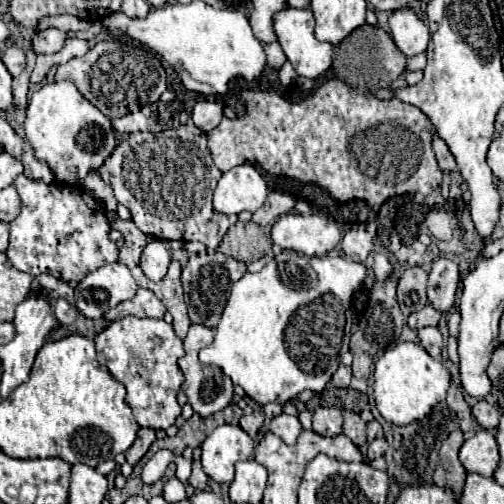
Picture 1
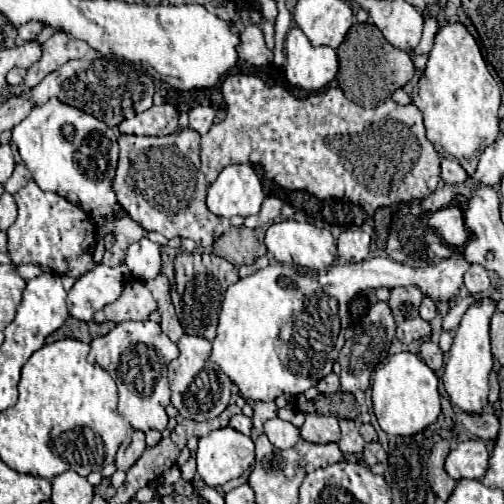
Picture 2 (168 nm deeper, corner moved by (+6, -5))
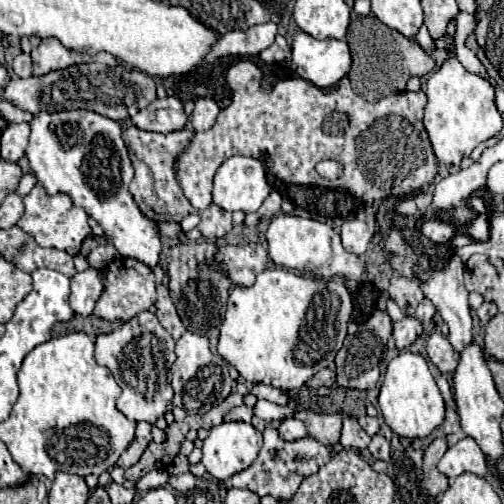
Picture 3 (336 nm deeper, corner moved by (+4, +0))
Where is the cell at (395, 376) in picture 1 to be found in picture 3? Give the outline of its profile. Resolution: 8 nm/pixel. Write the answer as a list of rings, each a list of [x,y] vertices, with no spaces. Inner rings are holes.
[[[401,351],[395,359],[389,361],[379,391],[379,409],[391,431],[409,439],[427,437],[435,427],[443,423],[445,403],[425,357],[419,353]]]

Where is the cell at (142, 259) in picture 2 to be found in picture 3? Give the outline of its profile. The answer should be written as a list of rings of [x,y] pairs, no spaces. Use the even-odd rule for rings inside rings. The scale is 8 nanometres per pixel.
[[[83,109],[37,113],[29,125],[31,137],[25,155],[45,191],[49,195],[67,193],[77,207],[83,207],[105,229],[121,257],[137,259],[153,269],[159,263],[161,239],[153,229],[153,221],[139,211],[127,189],[133,179],[133,167],[121,139],[121,125]]]

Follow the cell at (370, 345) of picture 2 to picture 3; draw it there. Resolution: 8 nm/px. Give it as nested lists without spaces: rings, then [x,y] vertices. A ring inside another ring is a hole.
[[[377,309],[363,327],[359,327],[359,331],[355,335],[347,335],[343,347],[339,349],[335,363],[337,363],[337,385],[345,387],[345,389],[373,389],[379,381],[381,375],[381,357],[383,351],[387,347],[387,341],[391,337],[391,317],[387,315],[387,311]]]

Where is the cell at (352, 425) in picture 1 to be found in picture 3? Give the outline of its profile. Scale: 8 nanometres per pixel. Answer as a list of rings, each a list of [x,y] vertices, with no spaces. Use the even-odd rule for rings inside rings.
[[[343,417],[343,433],[341,433],[341,445],[345,449],[357,449],[363,451],[371,443],[371,437],[361,429],[355,417]]]

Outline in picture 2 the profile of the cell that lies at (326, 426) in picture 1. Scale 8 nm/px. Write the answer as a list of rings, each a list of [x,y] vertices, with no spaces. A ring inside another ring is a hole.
[[[307,414],[305,424],[301,426],[301,438],[313,444],[339,442],[339,424],[335,416]]]

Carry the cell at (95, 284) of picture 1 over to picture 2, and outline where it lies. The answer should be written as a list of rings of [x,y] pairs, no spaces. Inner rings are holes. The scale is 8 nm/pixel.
[[[99,264],[87,274],[79,276],[67,296],[69,314],[77,320],[93,320],[93,314],[97,310],[119,298],[121,286],[127,282],[129,276],[131,272],[125,264],[113,268]]]

